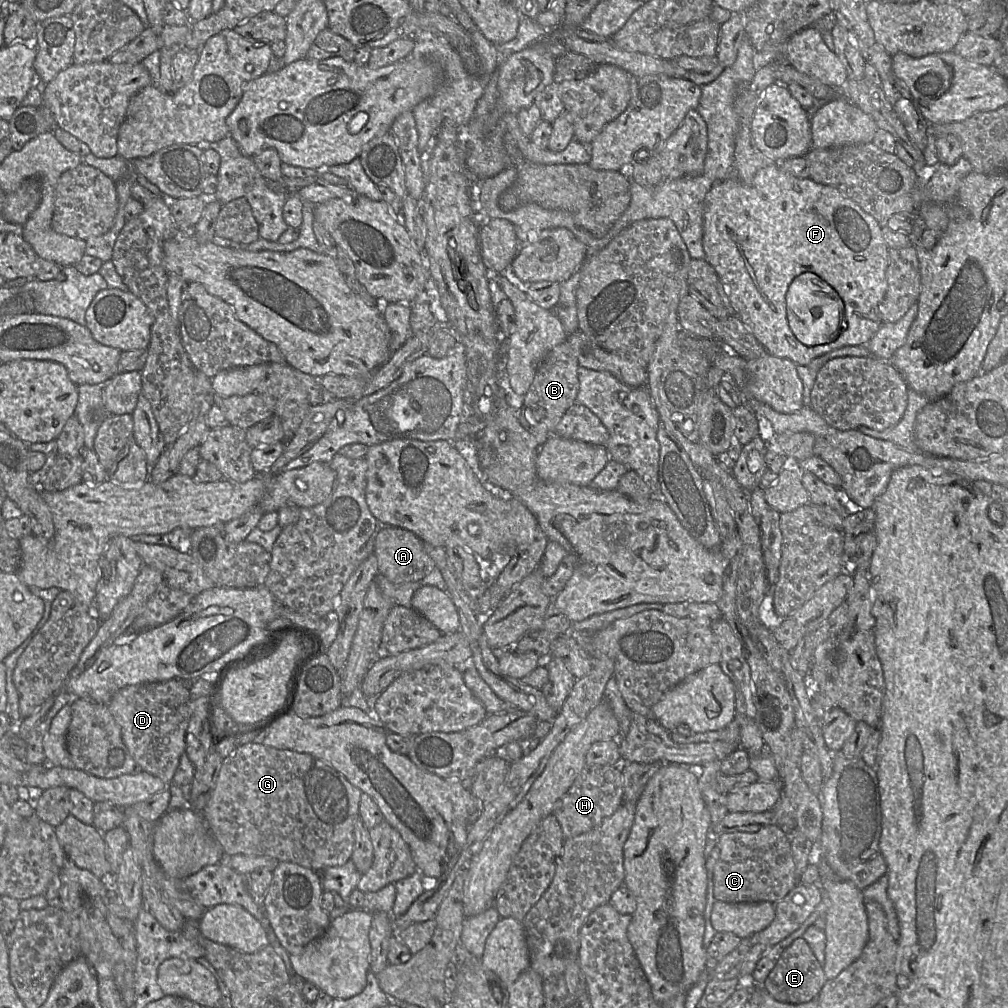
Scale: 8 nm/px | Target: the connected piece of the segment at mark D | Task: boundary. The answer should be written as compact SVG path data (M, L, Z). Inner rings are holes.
M170 679L128 685L116 692L108 704L132 757L143 771L168 785L172 784L180 757L186 752L186 733L192 714L191 692L184 681L191 680Z

